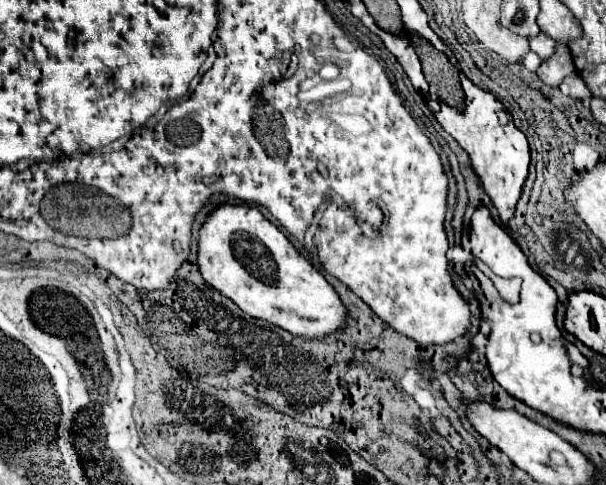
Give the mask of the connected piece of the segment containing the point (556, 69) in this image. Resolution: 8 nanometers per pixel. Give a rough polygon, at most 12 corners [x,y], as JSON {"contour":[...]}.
{"contour":[[557,42],[555,55],[539,66],[537,76],[553,88],[573,72],[569,49]]}

